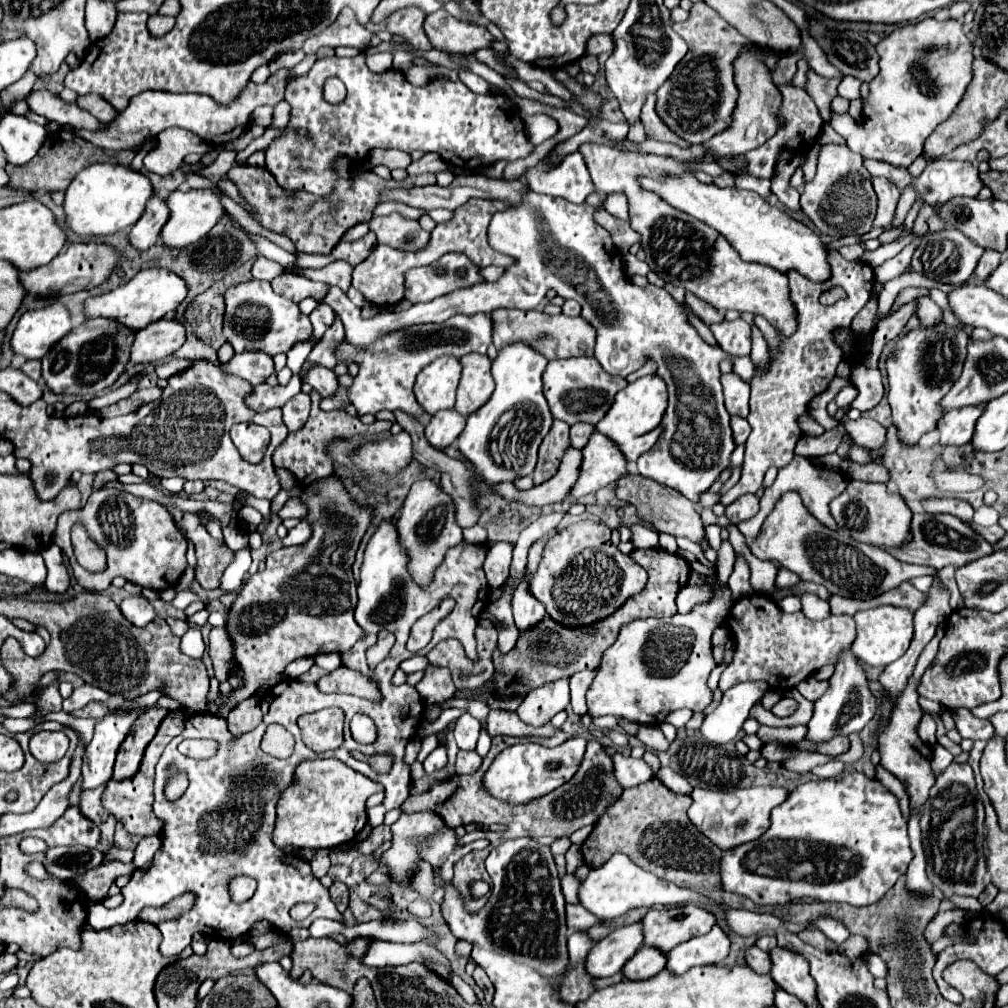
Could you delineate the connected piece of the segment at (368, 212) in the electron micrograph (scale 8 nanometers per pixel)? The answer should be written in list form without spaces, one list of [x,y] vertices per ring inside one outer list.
[[[232,166],[228,172],[228,178],[238,186],[240,196],[250,208],[248,214],[256,222],[260,222],[266,230],[288,236],[294,242],[296,250],[318,252],[318,254],[330,254],[348,228],[360,222],[368,222],[372,218],[374,208],[380,204],[384,190],[409,188],[404,182],[382,180],[374,172],[360,172],[352,186],[348,186],[346,182],[338,182],[330,198],[314,198],[312,194],[306,194],[306,192],[288,194],[276,184],[274,176],[266,168]]]

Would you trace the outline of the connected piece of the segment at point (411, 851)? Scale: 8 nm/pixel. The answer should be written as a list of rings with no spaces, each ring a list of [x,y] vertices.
[[[418,812],[418,814],[402,814],[392,824],[392,846],[378,858],[380,864],[386,866],[388,876],[406,886],[414,878],[418,864],[424,862],[418,846],[414,846],[412,838],[430,838],[442,830],[444,822],[432,812]]]

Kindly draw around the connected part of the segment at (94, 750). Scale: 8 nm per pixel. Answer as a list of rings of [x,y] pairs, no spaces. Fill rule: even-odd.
[[[138,710],[130,714],[108,712],[94,730],[94,738],[86,748],[82,762],[82,790],[98,788],[112,778],[112,766],[116,750],[128,736],[132,722],[138,718]]]

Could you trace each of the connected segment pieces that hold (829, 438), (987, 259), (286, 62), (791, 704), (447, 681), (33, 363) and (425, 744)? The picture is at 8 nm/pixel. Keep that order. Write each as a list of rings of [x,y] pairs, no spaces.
[[[838,422],[836,428],[824,432],[822,436],[804,436],[802,440],[798,440],[796,454],[802,454],[802,456],[832,454],[838,450],[844,436],[846,436],[846,428],[842,422]]]
[[[992,248],[984,250],[984,254],[982,254],[982,258],[980,258],[978,266],[976,266],[976,274],[980,278],[988,278],[990,272],[1000,264],[1000,260],[1002,260],[1002,254],[998,250],[992,250]]]
[[[296,50],[296,52],[280,54],[280,58],[272,60],[268,66],[270,66],[270,70],[272,70],[272,72],[276,72],[278,68],[292,68],[292,66],[296,66],[302,58],[304,58],[304,52],[302,52],[302,50]]]
[[[782,698],[782,700],[772,708],[772,712],[774,712],[776,716],[790,716],[790,714],[794,714],[796,708],[798,708],[798,702],[796,702],[794,698]]]
[[[428,666],[424,678],[416,684],[416,688],[422,694],[424,704],[436,704],[436,702],[450,700],[456,692],[450,670],[438,668],[438,666]]]
[[[28,360],[28,362],[24,362],[24,364],[20,366],[20,370],[22,370],[24,374],[28,374],[32,380],[42,382],[42,378],[40,378],[40,360]]]
[[[436,734],[422,738],[422,748],[420,748],[420,754],[418,754],[418,762],[424,762],[424,760],[426,760],[426,756],[436,748],[436,744],[438,744]]]

